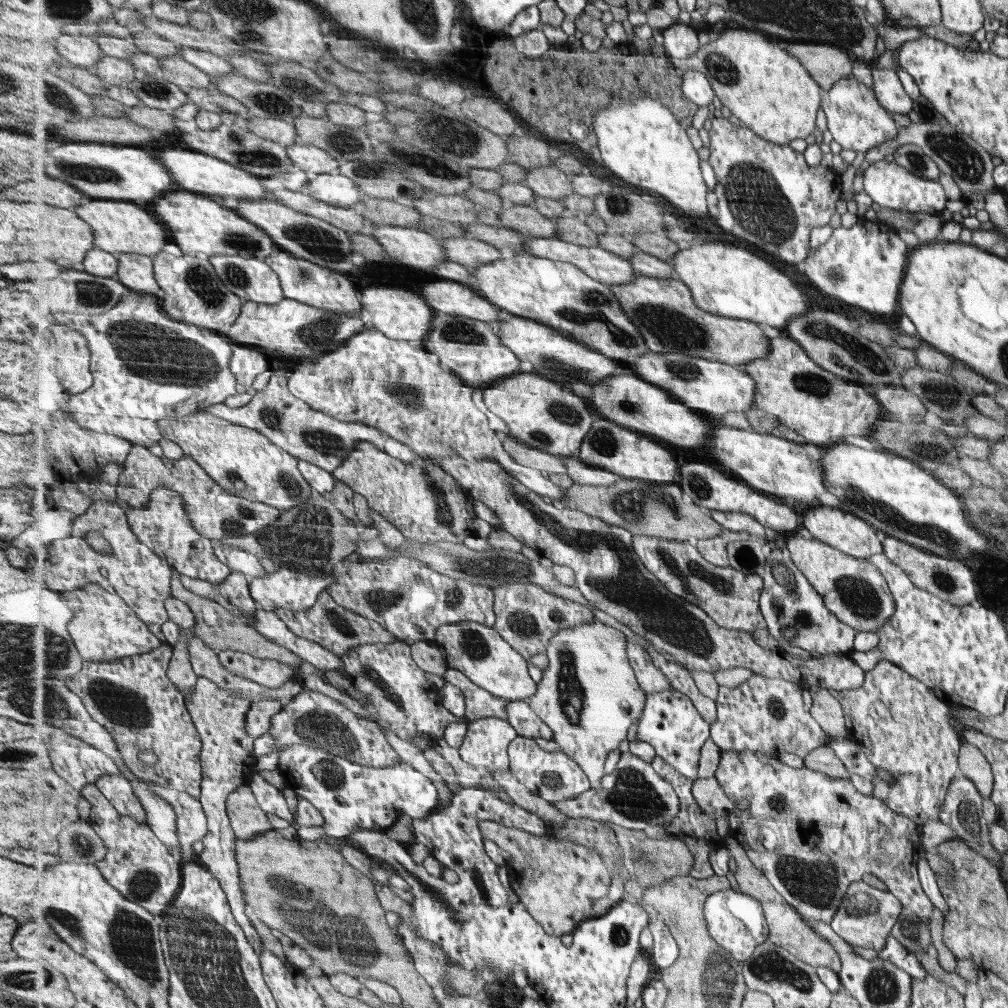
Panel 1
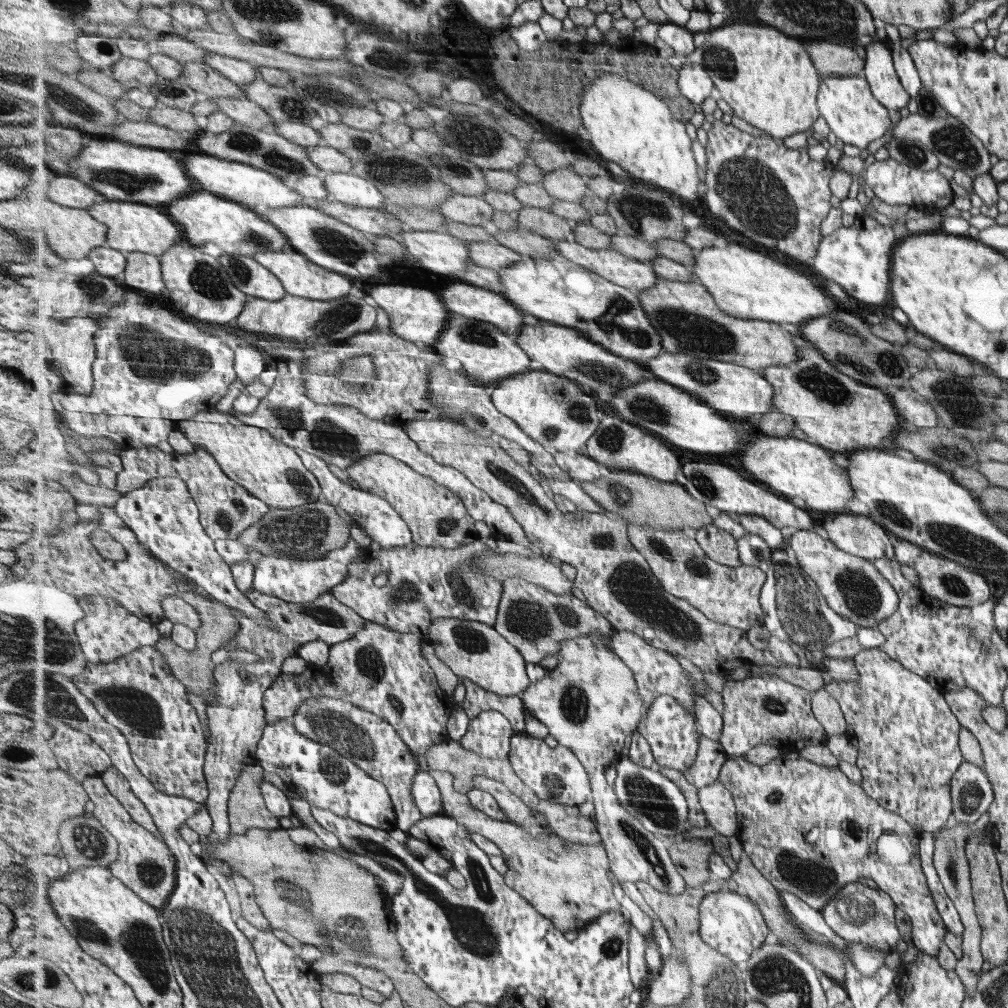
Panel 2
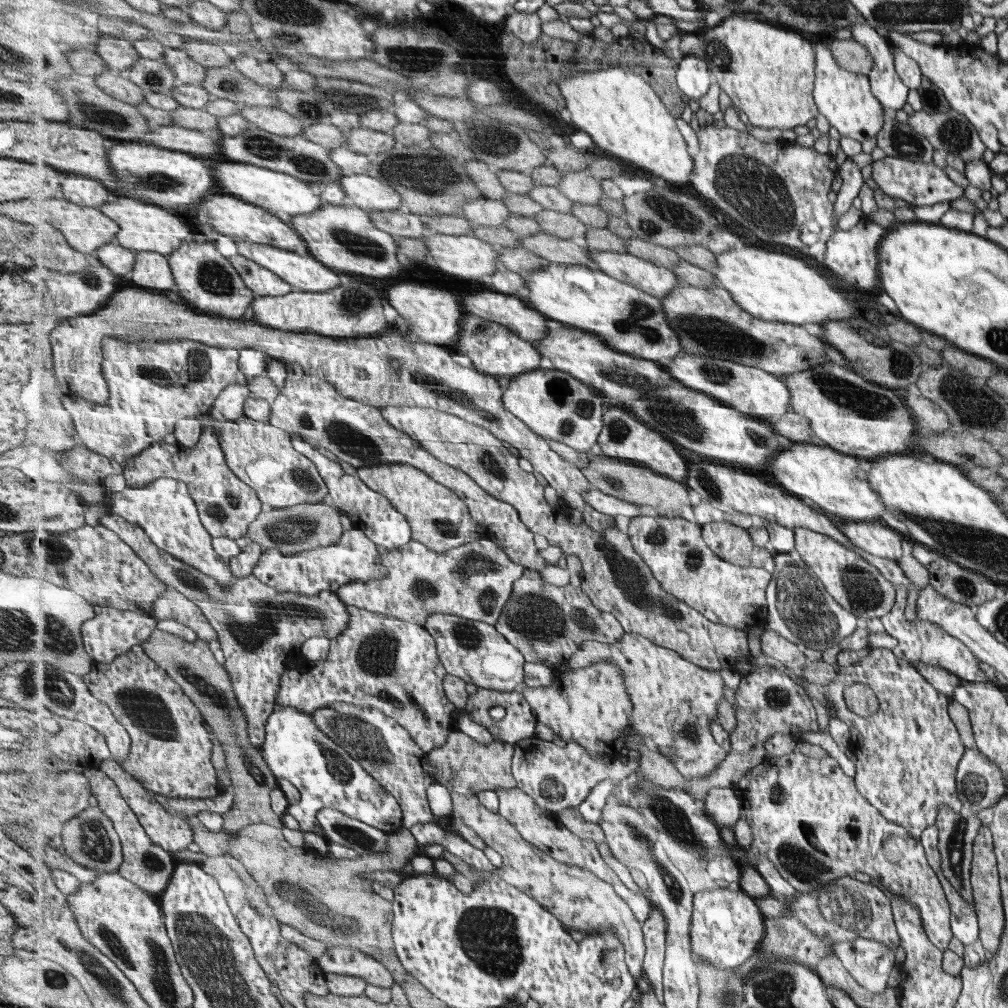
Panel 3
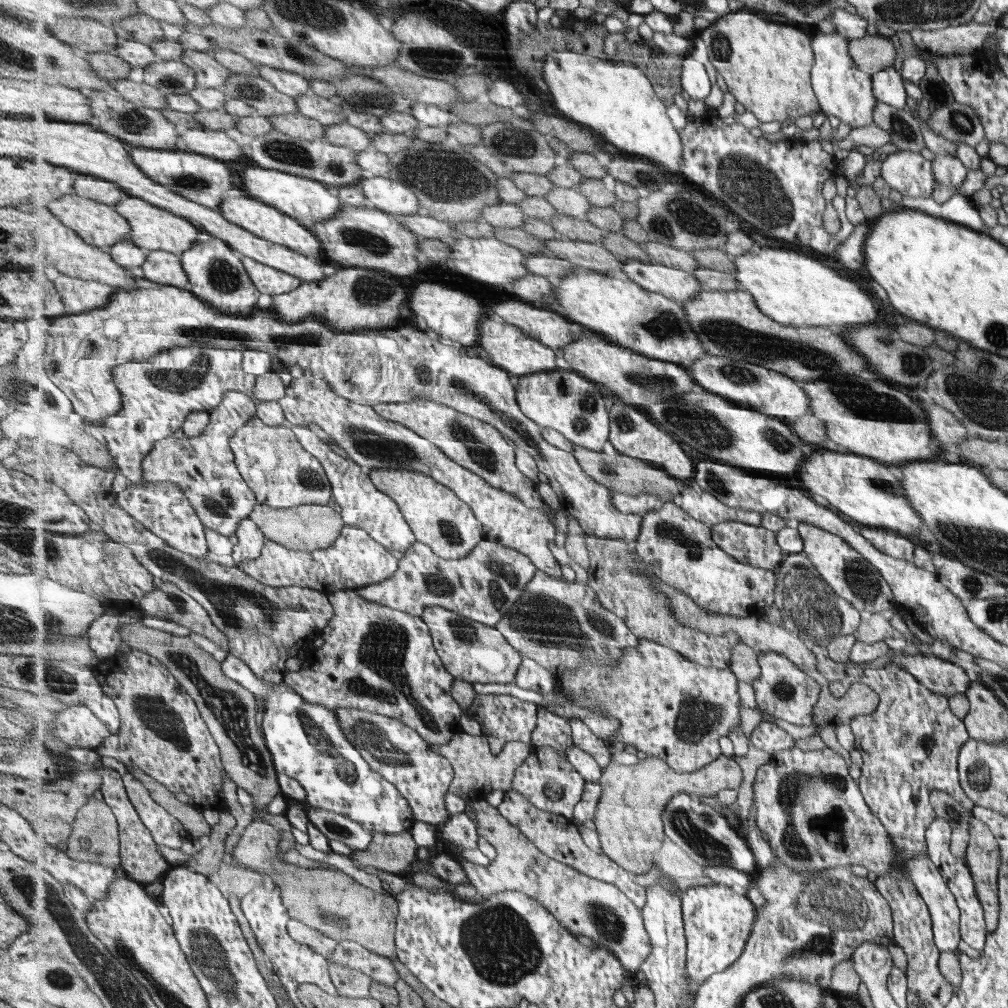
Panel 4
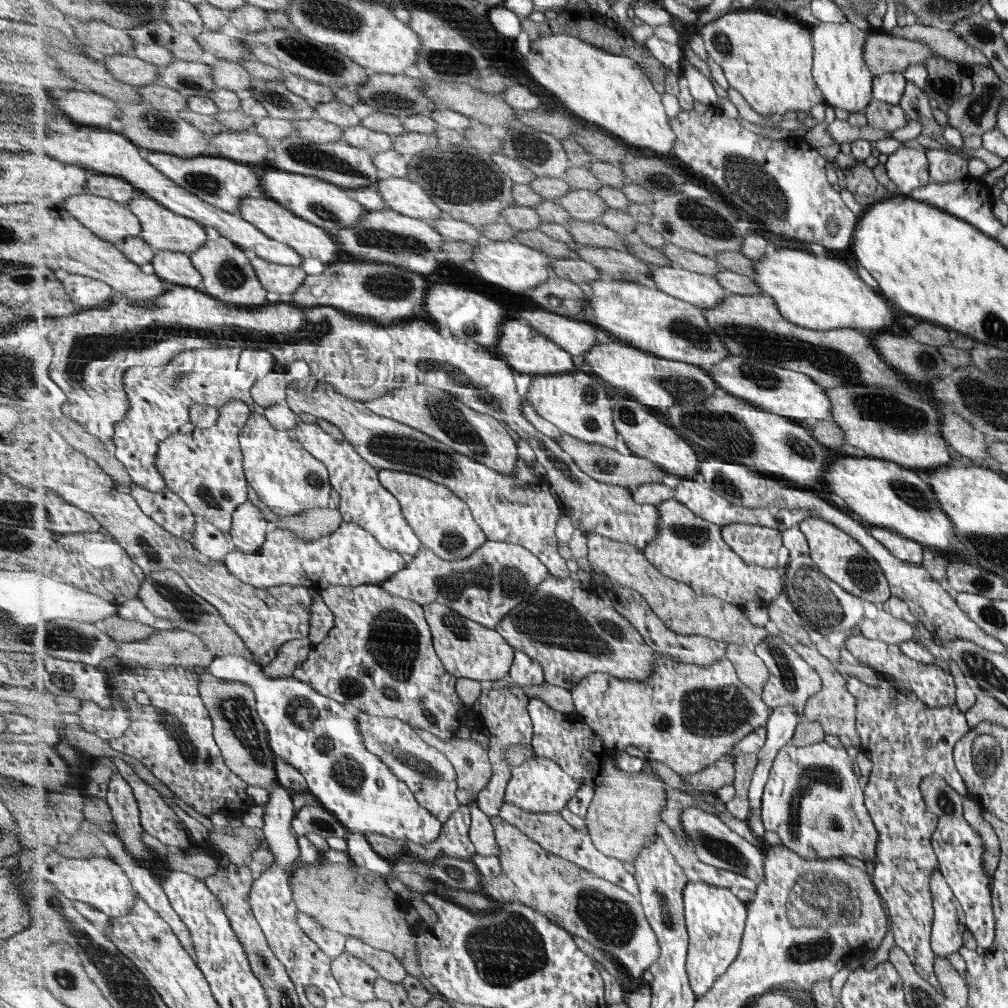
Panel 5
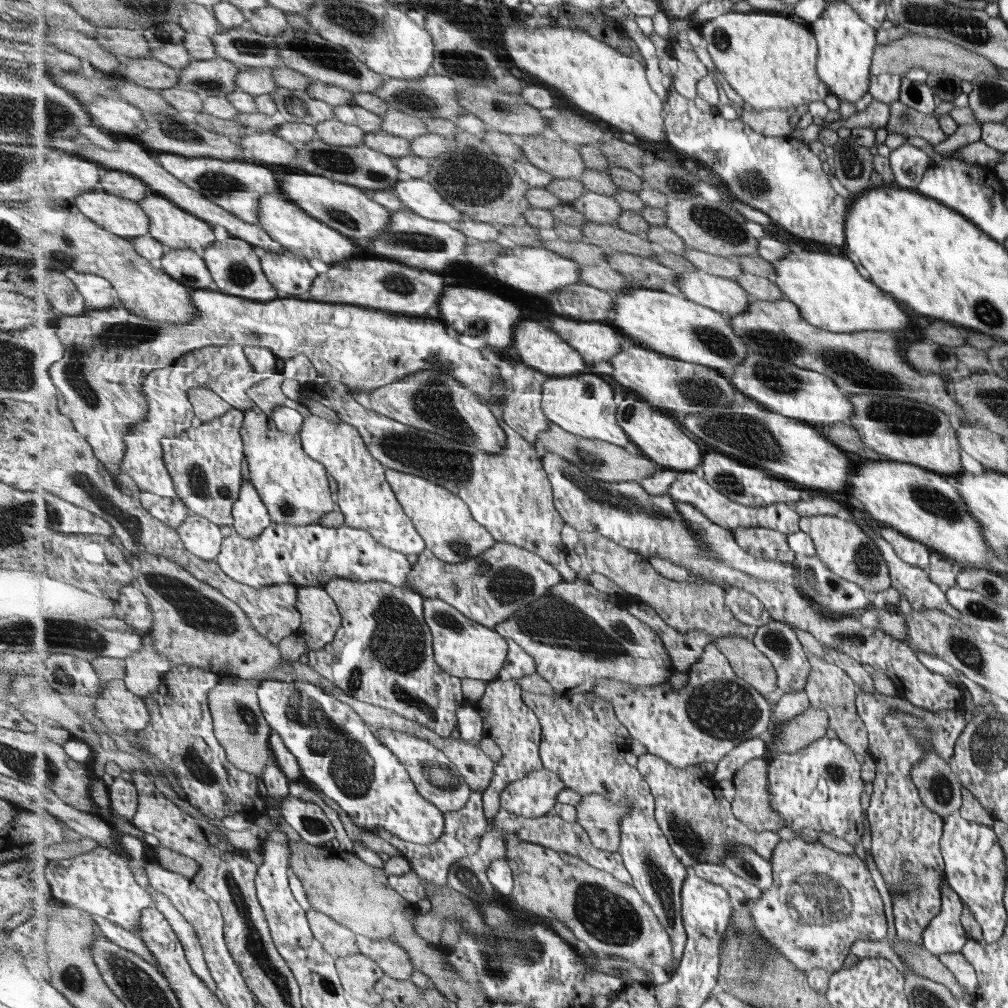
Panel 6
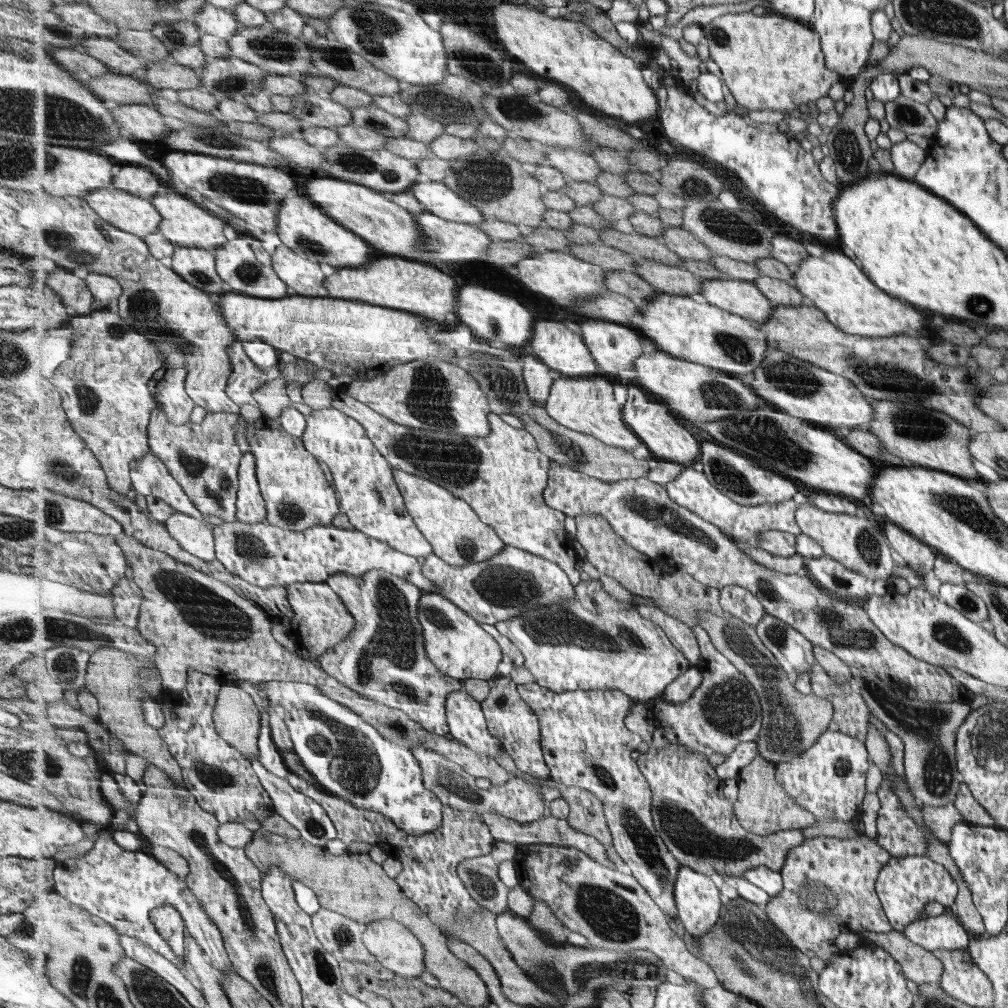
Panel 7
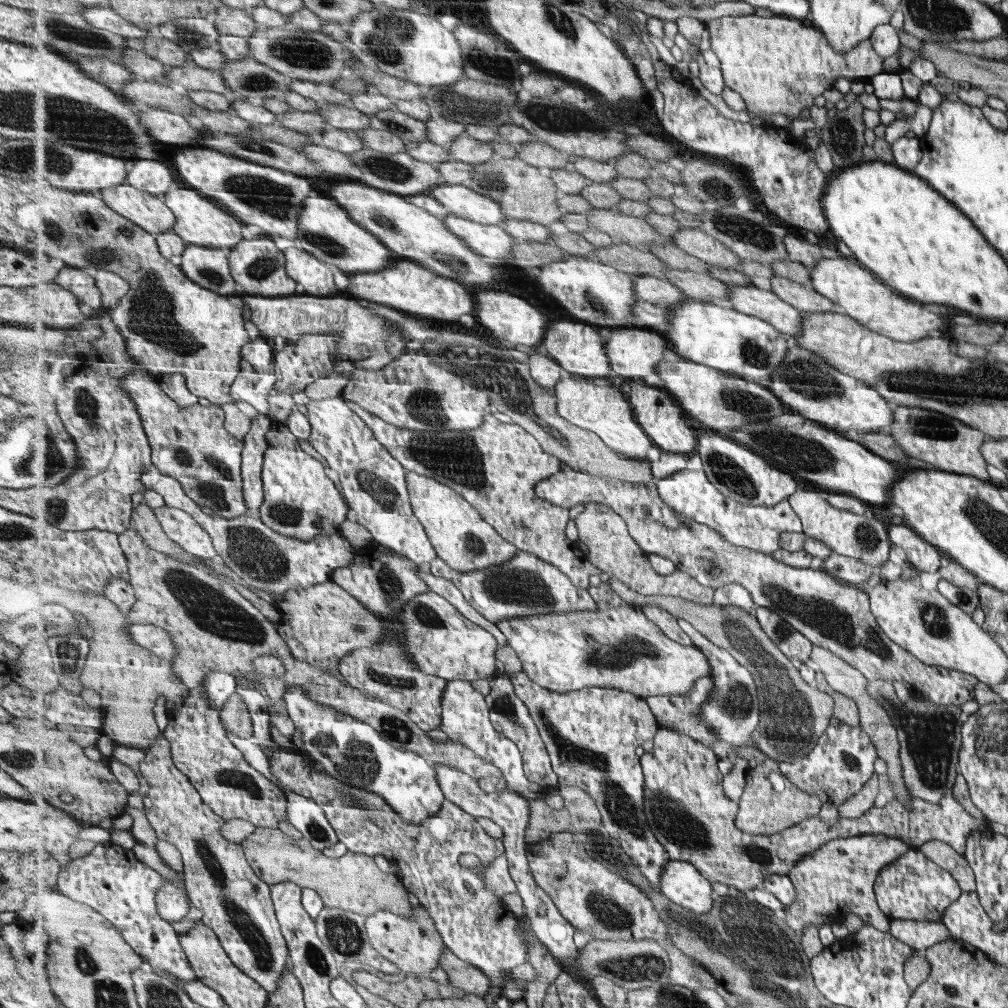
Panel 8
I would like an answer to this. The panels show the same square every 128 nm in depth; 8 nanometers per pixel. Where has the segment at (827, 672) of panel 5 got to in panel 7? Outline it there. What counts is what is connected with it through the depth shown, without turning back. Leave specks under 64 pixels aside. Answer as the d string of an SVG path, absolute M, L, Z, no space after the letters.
M818 663L811 666L805 680L810 688L813 688L812 693L833 704L833 722L838 726L838 731L866 743L869 717L865 702L854 683L835 683Z

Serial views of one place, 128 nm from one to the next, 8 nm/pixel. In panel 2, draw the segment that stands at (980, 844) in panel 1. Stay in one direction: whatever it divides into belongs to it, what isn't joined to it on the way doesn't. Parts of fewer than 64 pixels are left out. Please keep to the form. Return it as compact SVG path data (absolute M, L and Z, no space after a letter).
M962 761L950 781L952 822L972 823L989 808L994 798L992 784L975 763Z

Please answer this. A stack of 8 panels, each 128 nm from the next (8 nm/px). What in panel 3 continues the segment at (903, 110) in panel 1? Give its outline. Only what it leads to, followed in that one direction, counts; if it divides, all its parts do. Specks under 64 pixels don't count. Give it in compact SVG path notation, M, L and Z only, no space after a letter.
M855 22L851 32L854 40L863 44L874 58L874 69L868 74L873 94L884 108L899 110L905 104L907 86L899 74L895 74L891 44L885 37L879 36L871 23Z

